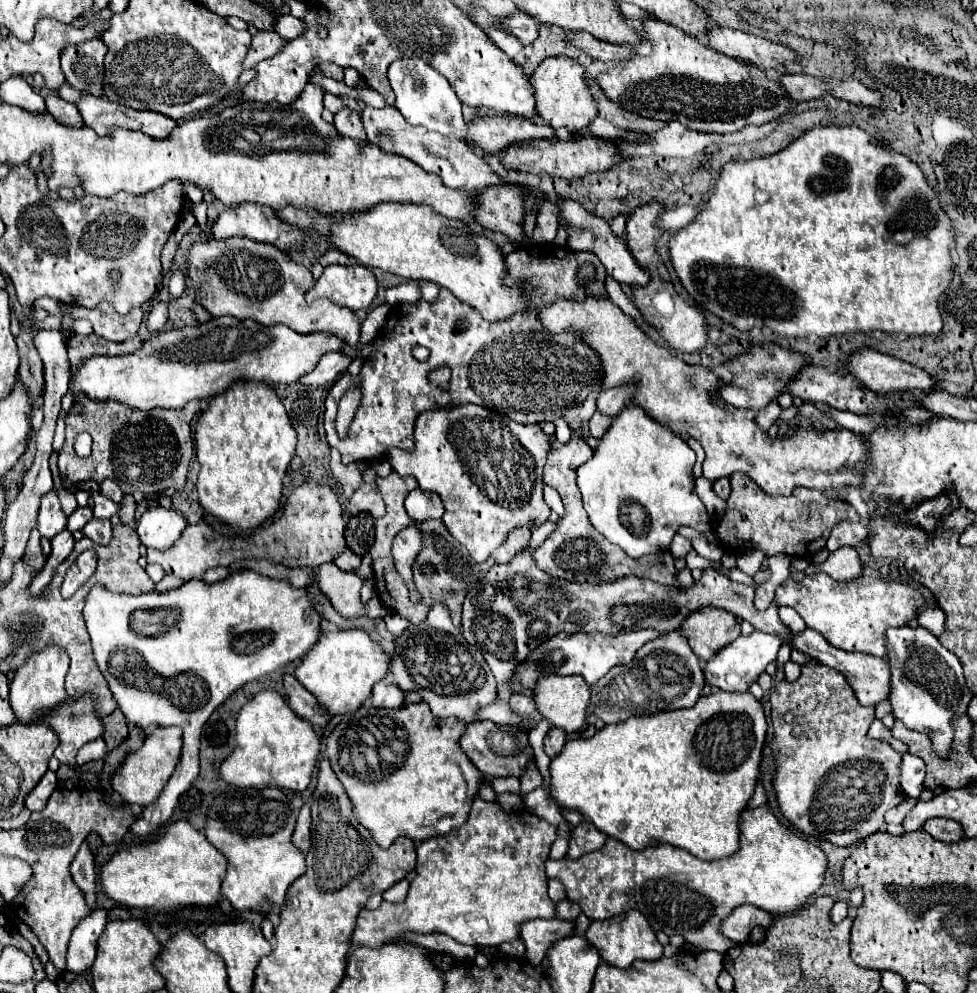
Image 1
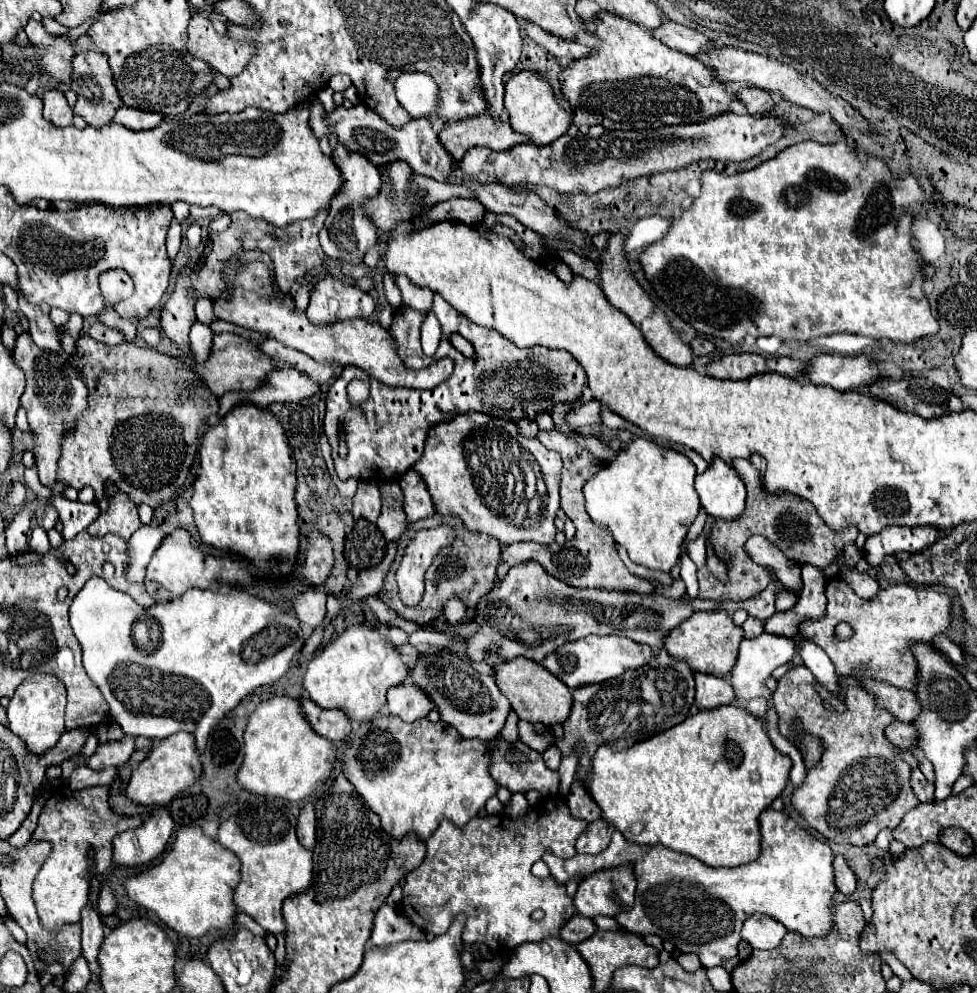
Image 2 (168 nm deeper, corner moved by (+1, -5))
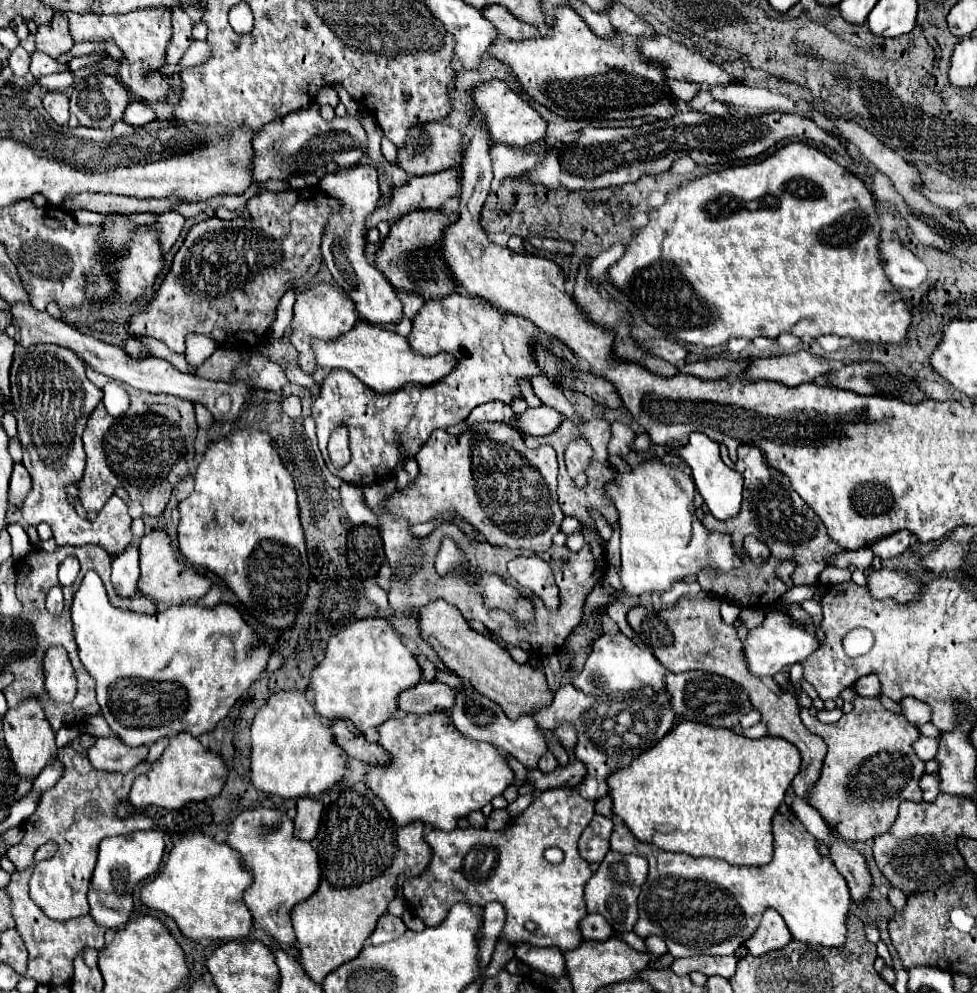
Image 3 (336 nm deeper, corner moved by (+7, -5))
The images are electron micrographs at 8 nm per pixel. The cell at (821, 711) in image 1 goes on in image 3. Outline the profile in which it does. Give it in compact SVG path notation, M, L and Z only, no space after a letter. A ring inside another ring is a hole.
M857 697L853 701L853 711L831 725L819 723L817 717L813 717L807 709L801 709L801 721L811 733L819 735L821 739L829 739L829 751L821 769L821 777L809 793L809 805L815 807L827 823L831 821L843 839L869 841L877 835L883 835L897 819L901 801L921 801L923 793L919 779L925 773L925 761L921 761L913 751L913 743L919 739L919 729L907 723L903 715L887 711L877 697Z

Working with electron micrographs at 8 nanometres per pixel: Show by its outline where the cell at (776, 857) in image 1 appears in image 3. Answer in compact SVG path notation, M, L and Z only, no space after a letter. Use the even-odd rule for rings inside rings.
M792 812L777 813L773 817L775 835L775 857L763 867L737 867L713 857L691 857L685 853L663 851L655 845L641 843L619 819L611 835L611 849L619 853L637 853L649 861L649 877L639 897L639 921L635 933L639 937L657 935L661 937L673 957L695 957L695 955L733 955L759 927L765 909L775 909L783 915L795 941L817 943L825 947L839 947L847 937L847 913L851 905L851 893L843 875L835 869L829 857L819 855L817 839L805 829Z

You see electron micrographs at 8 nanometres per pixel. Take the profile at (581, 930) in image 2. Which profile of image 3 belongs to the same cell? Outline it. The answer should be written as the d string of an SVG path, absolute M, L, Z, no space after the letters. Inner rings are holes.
M587 915L583 921L581 921L581 931L583 931L583 937L589 941L589 939L595 939L595 941L605 941L613 935L613 929L611 925L607 923L605 917L599 917L599 915Z

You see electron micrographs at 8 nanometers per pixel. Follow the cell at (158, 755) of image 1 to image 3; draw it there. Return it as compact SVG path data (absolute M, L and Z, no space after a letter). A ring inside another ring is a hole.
M179 733L171 739L161 759L153 763L151 777L141 775L135 779L129 801L139 809L149 805L163 809L181 809L189 801L205 801L209 797L217 797L227 781L227 775L229 769L219 753L205 749L197 737L191 737L191 733Z

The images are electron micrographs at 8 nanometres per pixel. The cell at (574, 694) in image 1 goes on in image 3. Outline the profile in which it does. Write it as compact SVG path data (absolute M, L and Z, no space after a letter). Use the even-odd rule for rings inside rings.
M443 599L427 603L419 609L419 629L425 643L433 647L433 651L439 655L445 667L453 671L457 677L467 679L475 687L475 691L499 703L507 717L515 719L519 715L531 715L531 711L551 705L553 693L547 687L545 673L531 669L529 665L515 663L507 649L503 649L493 639L473 631L473 627L463 619L455 605Z

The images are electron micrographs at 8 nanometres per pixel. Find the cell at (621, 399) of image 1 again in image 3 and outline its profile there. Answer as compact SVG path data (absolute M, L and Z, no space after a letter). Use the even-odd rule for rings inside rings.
M541 405L537 409L527 409L525 413L517 413L515 421L507 421L509 427L517 427L525 435L547 435L559 427L563 415L555 409Z

